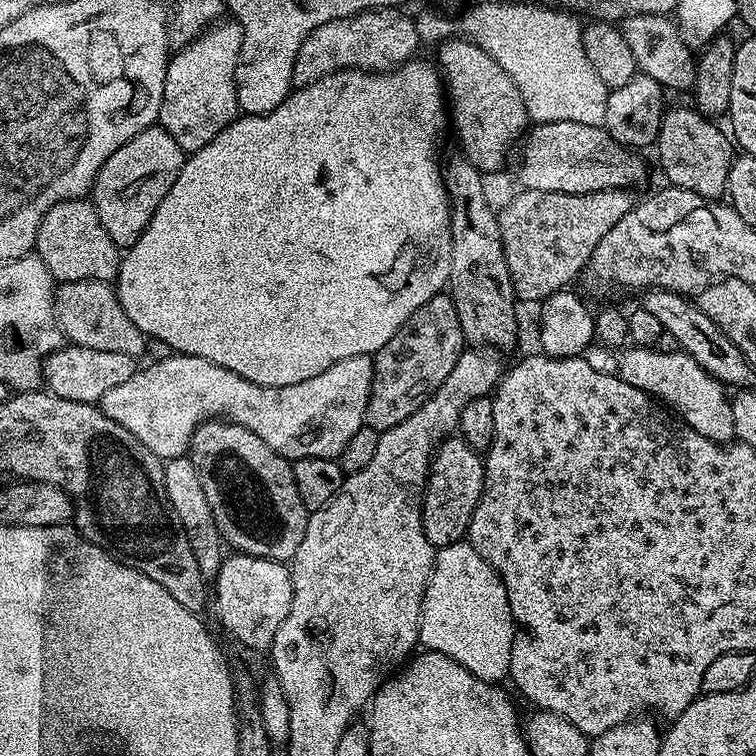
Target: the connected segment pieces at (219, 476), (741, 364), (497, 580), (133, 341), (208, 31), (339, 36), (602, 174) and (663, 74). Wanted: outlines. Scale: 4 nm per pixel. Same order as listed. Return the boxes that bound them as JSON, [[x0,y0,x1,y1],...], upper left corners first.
[[187,418,310,561],[643,288,754,386],[420,542,516,682],[54,280,146,358],[159,18,244,154],[293,8,421,86],[520,122,648,194],[622,13,697,92]]

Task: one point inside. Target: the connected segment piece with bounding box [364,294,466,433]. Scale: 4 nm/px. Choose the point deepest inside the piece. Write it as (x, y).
(407, 371)

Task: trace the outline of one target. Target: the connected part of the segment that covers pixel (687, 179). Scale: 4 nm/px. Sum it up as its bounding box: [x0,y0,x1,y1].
[654,107,734,200]

